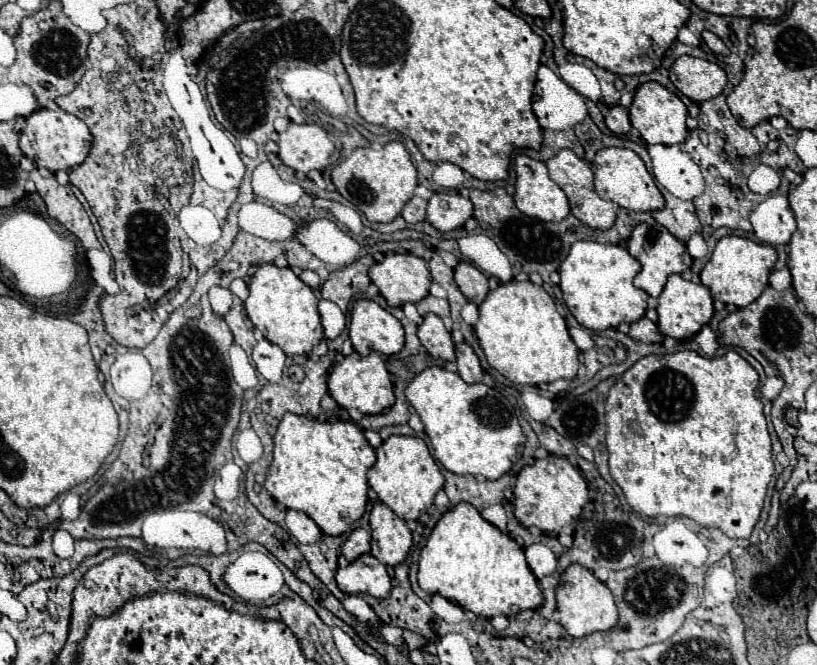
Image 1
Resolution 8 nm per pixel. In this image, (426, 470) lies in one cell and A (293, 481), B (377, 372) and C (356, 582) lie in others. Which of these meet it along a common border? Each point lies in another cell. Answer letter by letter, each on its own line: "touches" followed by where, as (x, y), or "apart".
A: touches (371, 468)
B: apart
C: apart

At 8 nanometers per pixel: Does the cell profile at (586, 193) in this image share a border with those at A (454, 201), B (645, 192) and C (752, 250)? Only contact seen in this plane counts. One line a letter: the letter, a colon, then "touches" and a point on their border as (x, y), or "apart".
A: apart
B: touches (595, 188)
C: apart

